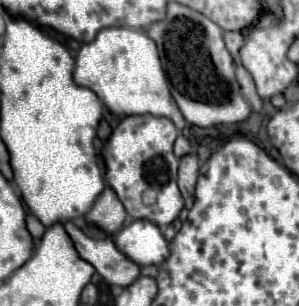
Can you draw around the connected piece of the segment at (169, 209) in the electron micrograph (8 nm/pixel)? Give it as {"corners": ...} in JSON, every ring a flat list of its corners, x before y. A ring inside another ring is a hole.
{"corners":[[145,114,123,118,121,124,113,130,111,138,105,142,103,156,107,160,107,184,117,192,131,218,149,220,161,228,171,224,183,210,185,204,177,188,179,158,173,156,173,140,177,134,179,132,171,120],[149,188,157,192,157,202,153,206,145,206,141,202,143,192]]}

